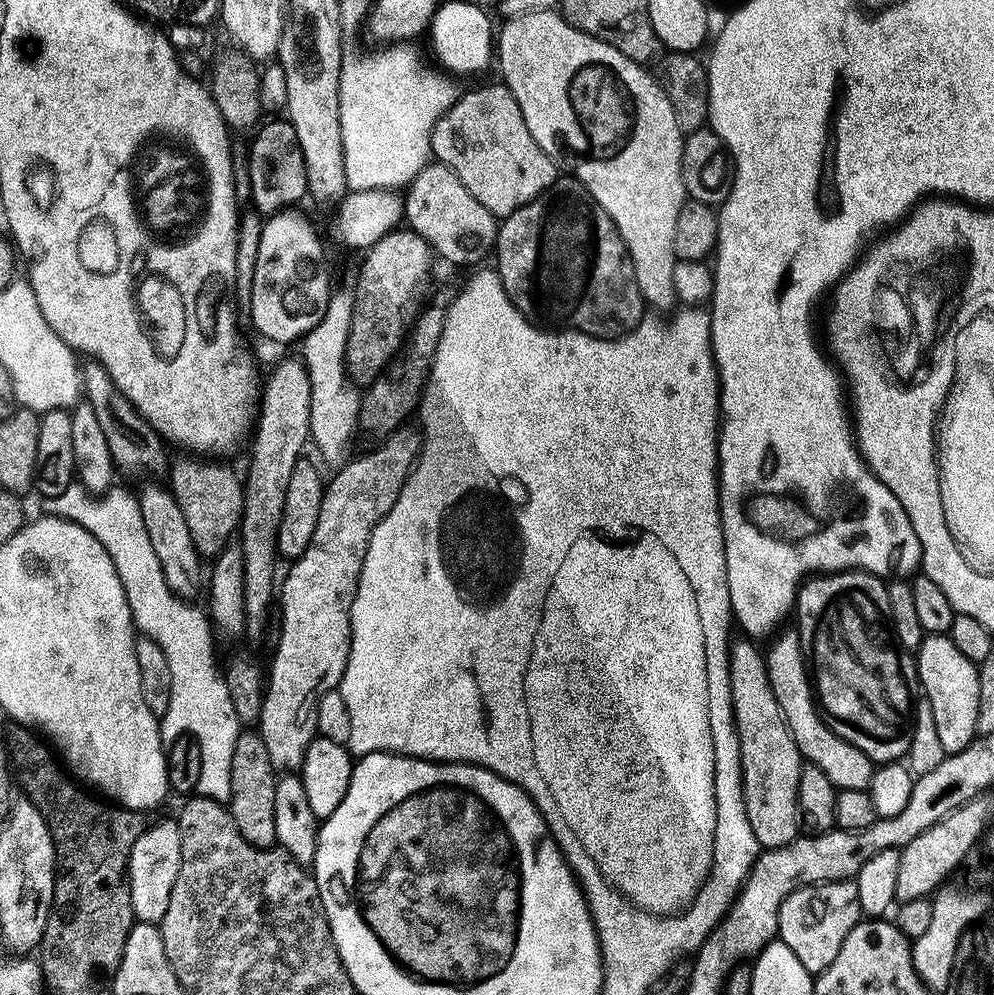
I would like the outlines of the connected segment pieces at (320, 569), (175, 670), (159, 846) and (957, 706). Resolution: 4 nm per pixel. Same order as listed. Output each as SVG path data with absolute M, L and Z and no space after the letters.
M401 426L396 431L391 432L389 436L384 437L375 445L373 452L368 452L365 456L360 456L357 460L349 462L345 468L340 468L336 472L336 477L333 480L329 479L324 485L324 497L322 498L322 510L318 510L318 526L314 526L314 538L310 538L310 546L306 546L304 553L296 560L291 561L287 565L288 573L283 573L282 579L278 584L278 608L280 604L280 641L276 644L276 657L272 660L272 673L267 673L266 687L263 689L263 700L261 702L261 716L258 723L258 731L262 742L266 742L266 751L270 753L270 762L272 767L279 770L281 773L288 774L293 770L299 770L304 761L306 750L310 746L310 742L316 739L318 733L316 730L316 707L322 698L322 694L339 689L340 679L344 677L344 671L348 665L348 655L352 652L352 603L356 597L356 587L360 581L360 571L364 565L366 558L366 550L368 543L372 537L373 530L376 529L376 524L384 518L384 515L389 512L394 506L396 499L400 497L400 491L404 488L404 483L408 481L412 475L413 467L417 460L420 459L420 450L422 447L422 432L419 427L408 428L409 426Z
M74 482L61 495L47 497L43 503L47 515L74 521L98 538L110 554L126 590L135 631L158 642L170 665L170 702L159 717L160 738L171 742L189 735L196 740L202 750L202 778L198 778L196 792L211 800L227 801L230 797L230 757L234 755L234 742L242 727L230 702L221 669L216 669L216 652L212 649L214 629L207 615L195 608L195 603L175 596L170 586L166 586L166 578L156 572L158 558L142 521L139 497L119 484L95 496L83 484Z
M160 820L156 825L145 827L140 833L138 842L134 842L134 850L128 859L126 886L130 890L132 914L137 921L145 924L156 924L166 914L166 906L170 906L170 890L174 890L174 878L178 878L178 866L182 862L182 838L176 820Z
M925 635L915 653L916 674L923 699L930 702L934 710L934 726L938 726L938 738L945 753L962 751L976 739L976 719L978 718L978 665L970 662L958 646L954 646L951 635Z

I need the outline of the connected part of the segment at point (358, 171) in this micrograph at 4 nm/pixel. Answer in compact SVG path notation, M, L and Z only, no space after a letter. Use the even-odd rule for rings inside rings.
M401 42L399 44L381 47L379 50L376 50L380 52L372 52L369 56L356 56L353 60L348 58L343 61L343 72L340 76L341 134L342 150L345 154L346 182L348 183L349 189L357 192L365 192L371 188L401 189L403 186L411 184L412 179L433 159L432 127L438 122L441 114L455 102L458 95L458 89L456 89L455 84L457 81L443 71L435 70L436 72L431 72L430 69L424 68L419 54L412 47L413 45L411 43Z

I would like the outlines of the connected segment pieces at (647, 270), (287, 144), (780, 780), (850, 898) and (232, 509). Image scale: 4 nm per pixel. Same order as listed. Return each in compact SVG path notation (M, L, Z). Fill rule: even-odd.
M556 10L542 12L523 12L521 16L514 16L503 21L504 29L498 32L498 64L500 60L500 72L503 84L514 94L518 106L522 110L522 118L526 118L526 130L534 134L534 142L542 146L542 150L552 160L555 160L565 173L571 174L581 186L594 198L594 202L614 222L622 242L626 246L628 256L634 266L634 278L638 282L638 290L644 295L644 303L649 309L657 308L664 312L671 304L677 303L674 290L674 266L678 259L676 255L676 227L678 218L686 207L686 193L682 182L682 146L684 136L678 126L678 118L674 114L674 106L670 106L670 98L665 94L661 81L655 75L647 71L645 65L636 63L635 60L626 58L622 50L578 30L563 15ZM587 68L604 68L604 72L584 72Z
M272 118L269 120L272 120L269 124L267 122L261 123L255 129L254 135L256 137L253 138L252 142L250 141L248 149L250 187L253 191L251 207L264 218L299 205L296 203L308 196L306 166L303 164L302 150L299 148L294 126L287 118Z
M748 638L733 639L728 649L728 665L730 666L730 694L732 695L732 716L736 720L736 733L738 734L738 742L740 743L740 777L744 779L744 813L750 822L750 830L754 830L754 838L758 841L761 849L777 848L778 846L786 846L791 840L796 839L801 831L800 823L800 807L796 805L798 802L798 778L800 777L800 769L802 767L802 757L798 746L794 746L794 738L790 734L790 730L786 726L786 718L782 714L782 710L778 706L778 698L774 698L774 690L770 690L770 678L766 670L766 662L764 661L765 653L755 648L753 641Z
M855 879L807 884L794 890L794 894L782 902L782 910L778 914L778 939L794 950L798 962L802 962L808 972L819 974L827 970L834 958L838 958L838 950L842 950L846 934L850 934L861 919Z
M212 458L188 459L192 460L173 459L166 480L182 510L182 518L186 518L186 527L190 530L190 538L194 538L197 552L201 557L215 558L237 535L240 517L244 515L244 486L234 469L220 464L224 462Z

